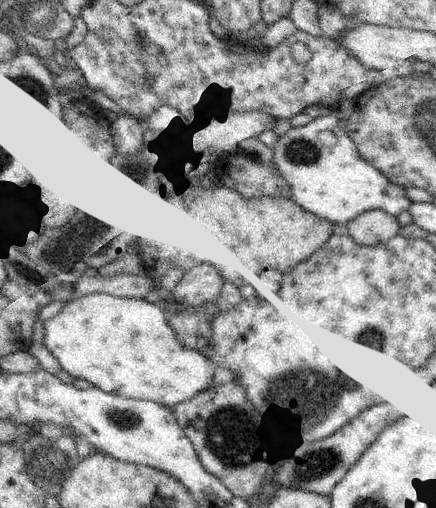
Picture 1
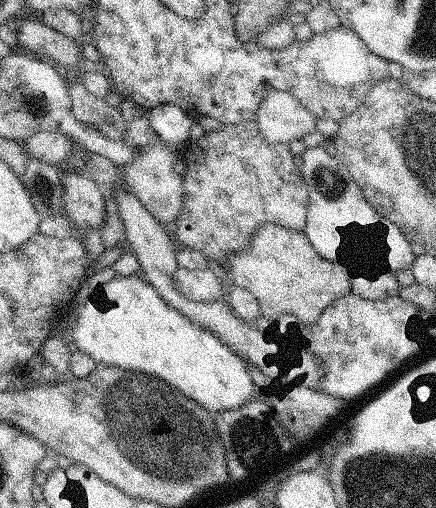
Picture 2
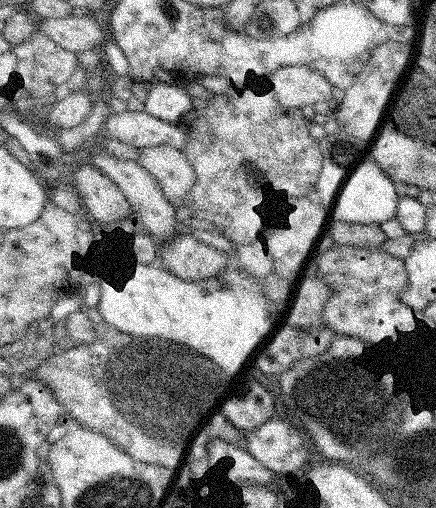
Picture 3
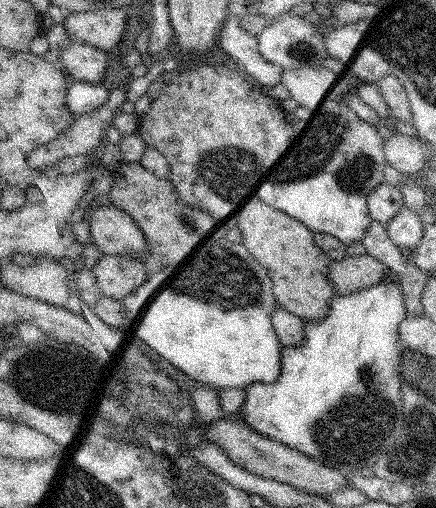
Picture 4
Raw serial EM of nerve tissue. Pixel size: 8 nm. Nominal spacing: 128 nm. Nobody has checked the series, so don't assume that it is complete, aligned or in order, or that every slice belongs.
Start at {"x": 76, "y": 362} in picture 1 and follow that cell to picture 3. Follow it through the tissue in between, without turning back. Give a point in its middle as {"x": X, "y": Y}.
{"x": 225, "y": 318}

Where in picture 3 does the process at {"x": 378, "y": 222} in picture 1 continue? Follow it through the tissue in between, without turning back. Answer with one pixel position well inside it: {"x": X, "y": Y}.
{"x": 346, "y": 234}

